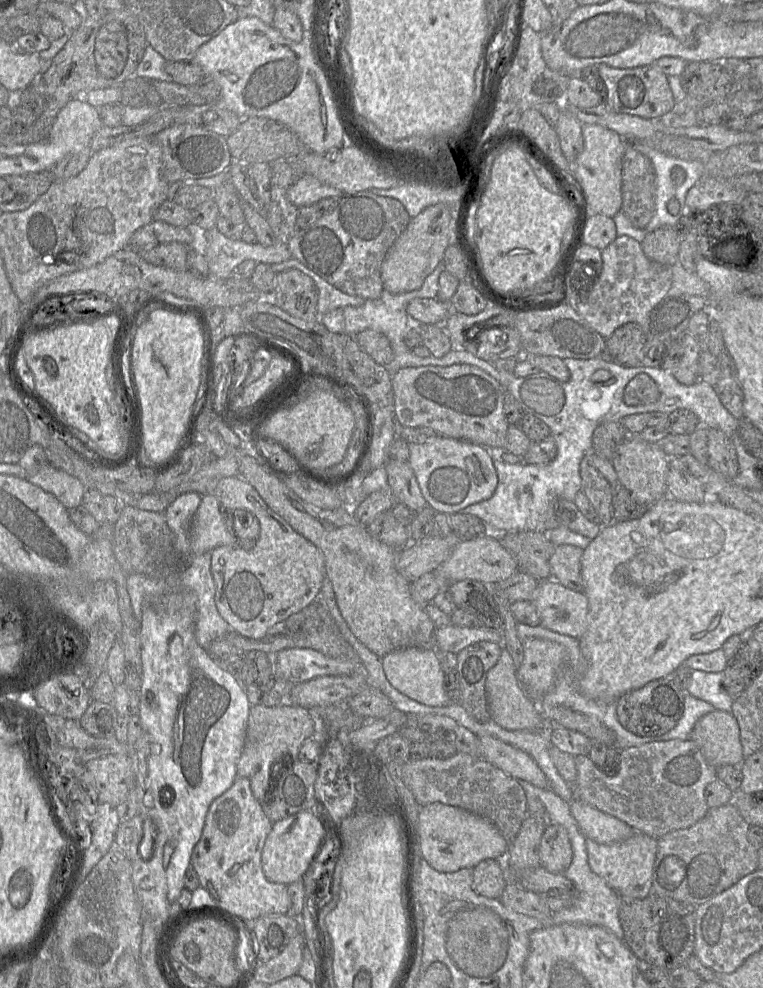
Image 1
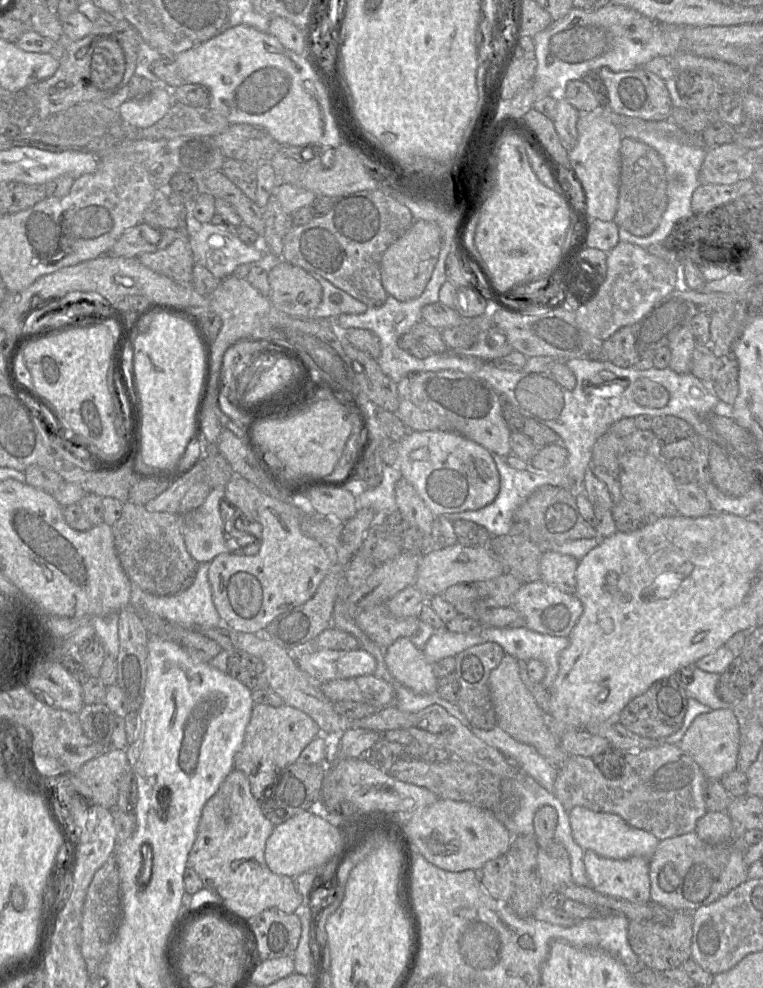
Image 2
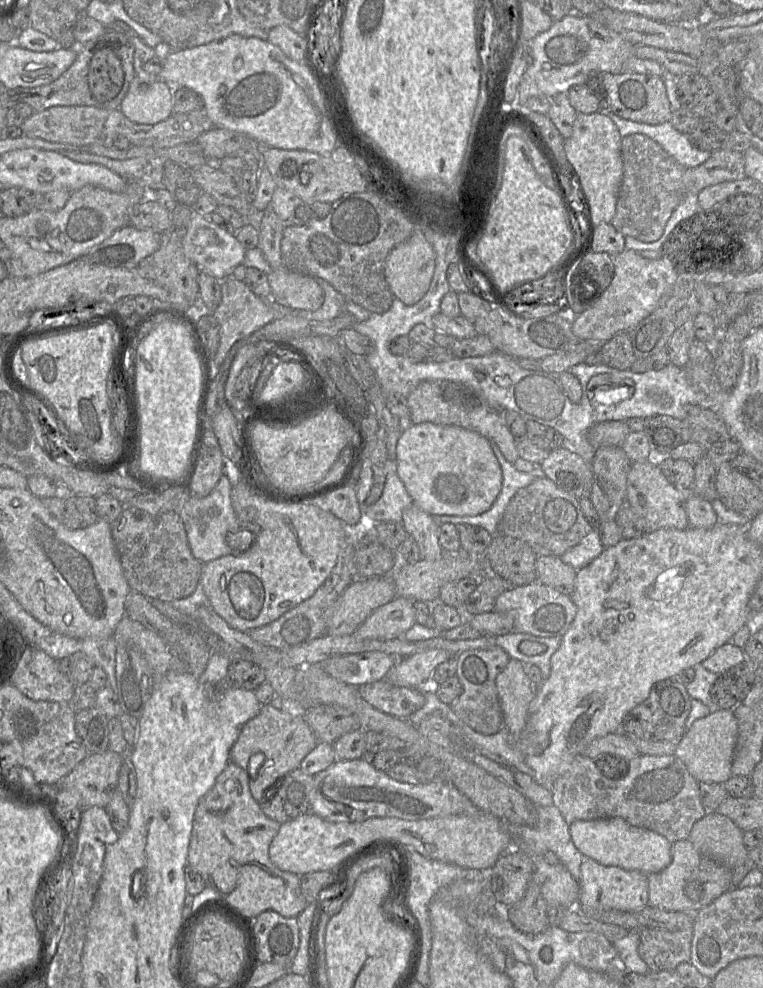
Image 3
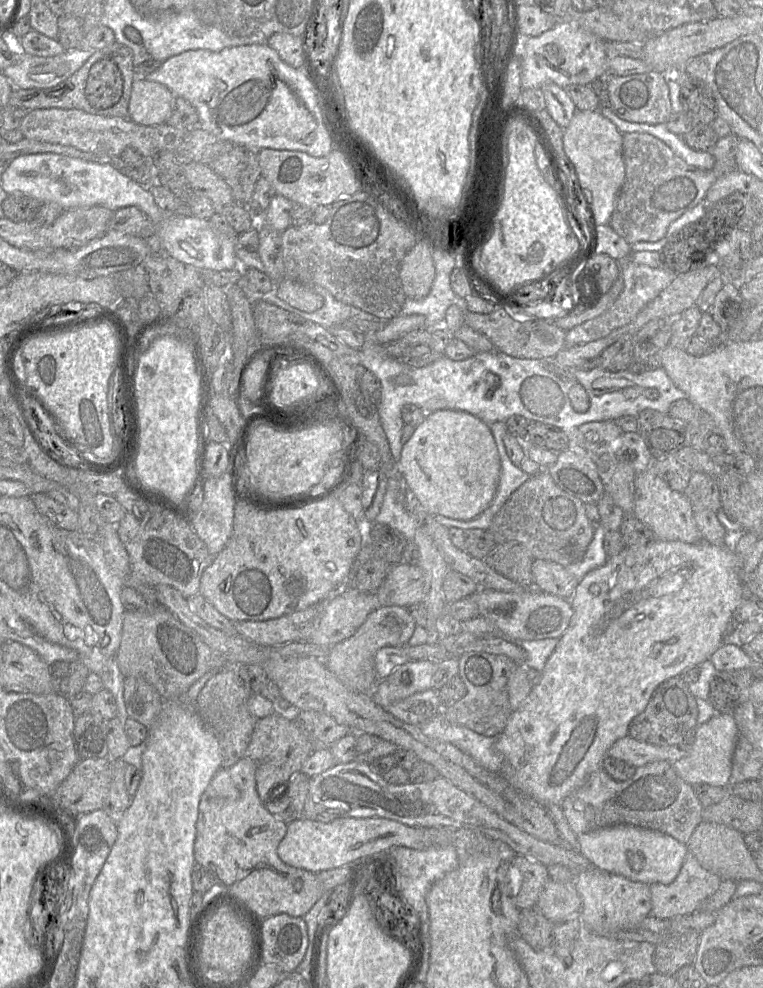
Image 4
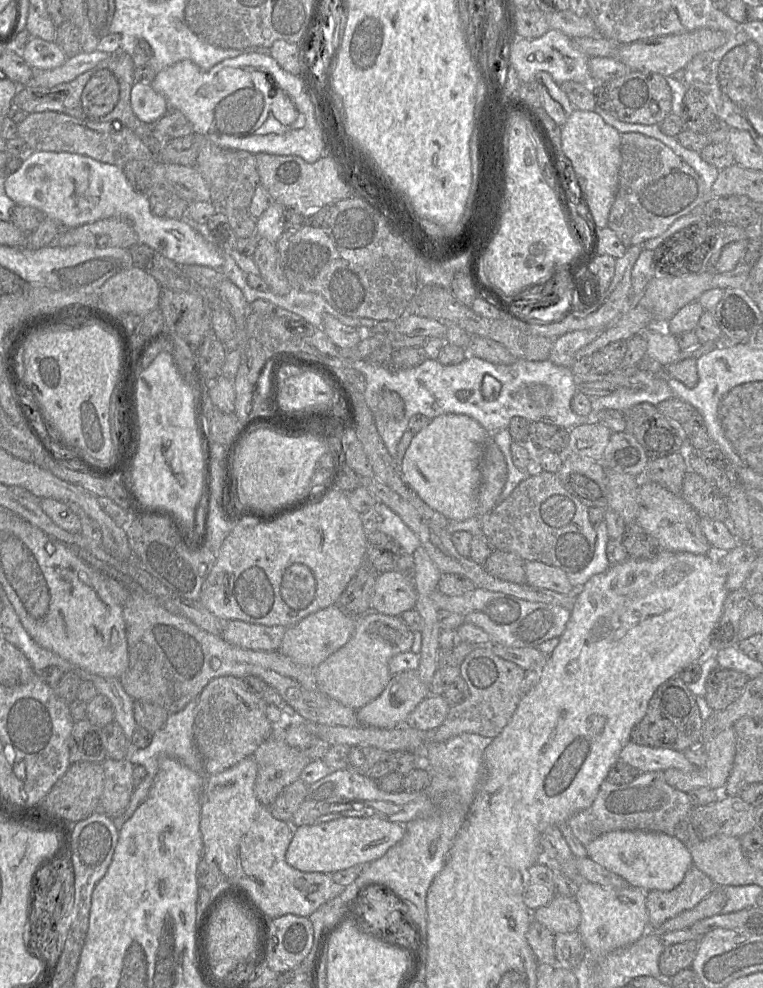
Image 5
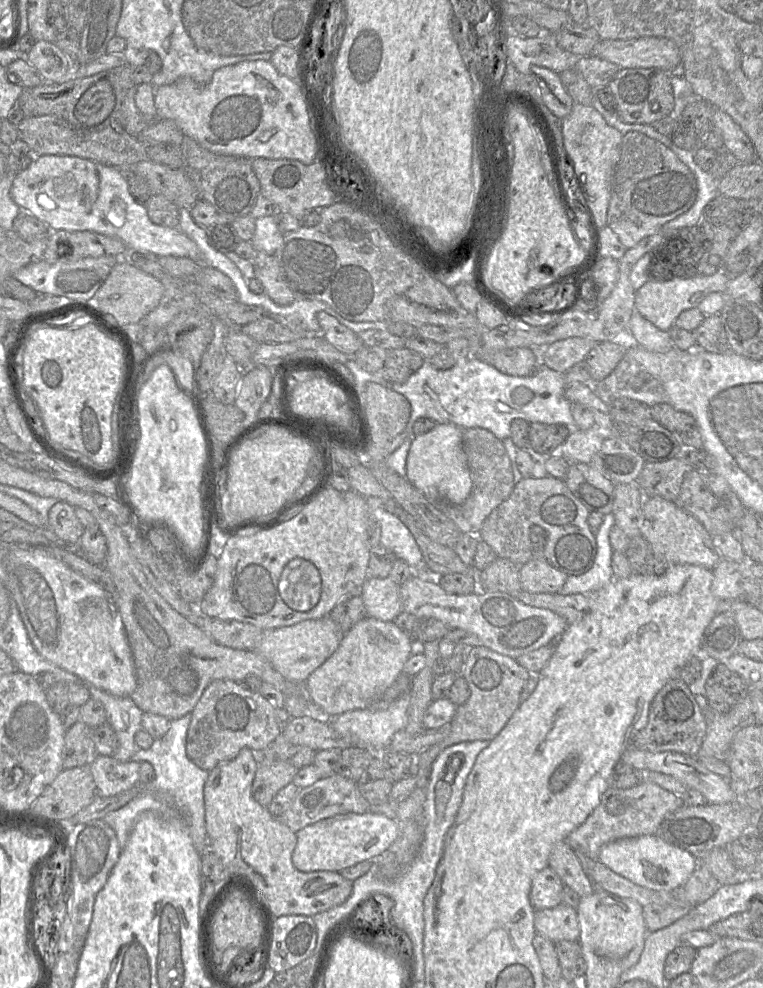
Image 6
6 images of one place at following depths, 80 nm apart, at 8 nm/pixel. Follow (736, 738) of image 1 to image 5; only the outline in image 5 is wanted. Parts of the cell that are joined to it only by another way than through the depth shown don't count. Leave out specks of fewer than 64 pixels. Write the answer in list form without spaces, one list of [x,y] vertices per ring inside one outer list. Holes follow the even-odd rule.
[[[727,728],[702,745],[707,753],[705,767],[688,773],[675,768],[665,770],[664,778],[670,786],[686,793],[699,787],[723,790],[734,763],[735,730]]]

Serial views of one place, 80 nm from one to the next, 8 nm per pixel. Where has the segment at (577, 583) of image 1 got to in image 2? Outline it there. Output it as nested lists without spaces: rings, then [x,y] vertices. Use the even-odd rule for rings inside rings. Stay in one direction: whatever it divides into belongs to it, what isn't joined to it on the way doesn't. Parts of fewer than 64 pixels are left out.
[[[554,550],[543,552],[539,563],[540,580],[565,593],[575,594],[578,563],[579,560],[570,555]]]

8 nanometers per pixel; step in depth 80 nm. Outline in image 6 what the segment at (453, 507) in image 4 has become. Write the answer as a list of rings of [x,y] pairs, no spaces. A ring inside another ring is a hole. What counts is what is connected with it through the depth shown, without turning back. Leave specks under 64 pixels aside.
[[[437,423],[429,432],[413,435],[406,460],[406,479],[431,504],[460,505],[471,493],[472,479],[462,445],[463,430],[451,423]]]

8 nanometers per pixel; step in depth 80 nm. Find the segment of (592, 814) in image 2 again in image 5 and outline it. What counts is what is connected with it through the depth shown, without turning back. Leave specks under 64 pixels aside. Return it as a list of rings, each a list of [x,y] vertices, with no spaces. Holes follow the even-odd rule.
[[[615,830],[604,833],[587,846],[587,857],[605,869],[625,879],[629,885],[645,892],[669,891],[683,880],[693,864],[691,853],[684,843],[672,835],[644,830]]]

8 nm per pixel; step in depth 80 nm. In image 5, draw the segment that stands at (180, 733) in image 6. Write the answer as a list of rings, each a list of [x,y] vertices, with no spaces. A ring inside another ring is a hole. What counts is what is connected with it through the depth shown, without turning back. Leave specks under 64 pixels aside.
[[[198,698],[189,702],[182,710],[169,714],[164,726],[152,734],[151,743],[147,747],[139,749],[129,743],[128,753],[125,759],[130,761],[132,764],[143,766],[146,769],[147,774],[143,781],[134,788],[126,810],[117,817],[111,817],[118,830],[122,828],[124,823],[133,815],[135,810],[147,798],[162,759],[173,758],[191,770],[197,772],[201,776],[209,776],[208,774],[204,773],[201,759],[197,754],[193,743],[193,724],[196,714],[197,701]]]

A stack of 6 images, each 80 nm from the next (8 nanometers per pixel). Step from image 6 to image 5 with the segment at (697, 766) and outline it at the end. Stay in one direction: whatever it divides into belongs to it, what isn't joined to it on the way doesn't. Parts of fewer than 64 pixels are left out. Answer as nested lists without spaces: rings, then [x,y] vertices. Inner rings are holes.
[[[632,741],[623,747],[619,758],[640,772],[665,771],[669,768],[675,768],[688,773],[698,769],[687,760],[681,751],[643,746]]]

